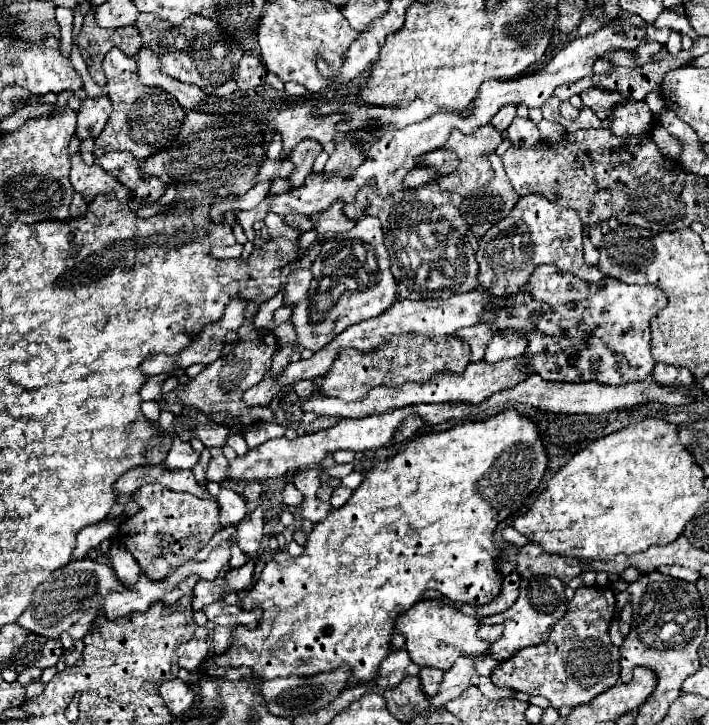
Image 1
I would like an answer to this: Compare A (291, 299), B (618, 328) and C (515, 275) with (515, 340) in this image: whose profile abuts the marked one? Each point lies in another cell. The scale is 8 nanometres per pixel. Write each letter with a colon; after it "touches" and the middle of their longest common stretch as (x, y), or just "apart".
A: apart
B: touches (518, 332)
C: apart

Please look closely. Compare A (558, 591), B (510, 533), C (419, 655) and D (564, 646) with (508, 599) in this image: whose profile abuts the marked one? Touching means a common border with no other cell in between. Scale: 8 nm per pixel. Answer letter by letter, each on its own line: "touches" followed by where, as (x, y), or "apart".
A: touches (514, 601)
B: apart
C: touches (466, 614)
D: apart

